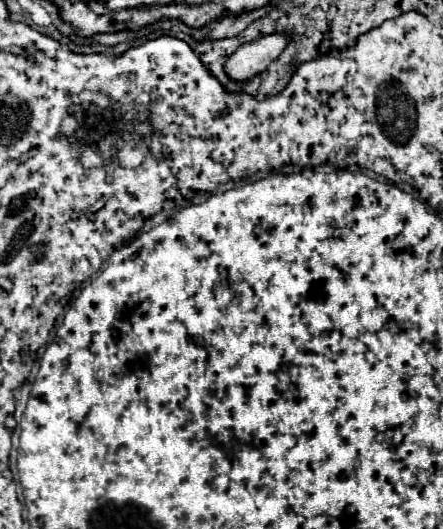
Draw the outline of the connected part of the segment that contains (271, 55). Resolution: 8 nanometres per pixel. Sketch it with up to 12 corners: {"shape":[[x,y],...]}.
{"shape":[[275,31],[241,45],[225,63],[235,81],[265,71],[291,35]]}

